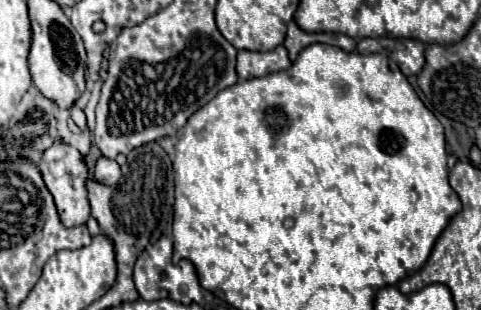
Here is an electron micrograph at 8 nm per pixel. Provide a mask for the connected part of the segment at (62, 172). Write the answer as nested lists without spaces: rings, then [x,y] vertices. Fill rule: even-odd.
[[[55,142],[49,150],[45,150],[45,154],[39,162],[39,170],[43,174],[43,180],[49,188],[49,192],[55,198],[61,222],[69,228],[85,224],[87,218],[91,216],[91,210],[89,210],[89,198],[87,198],[87,192],[85,192],[87,168],[83,164],[83,158],[81,158],[79,150],[75,150],[73,146],[65,144],[65,142]]]

